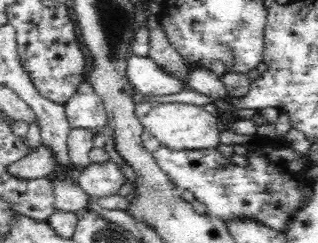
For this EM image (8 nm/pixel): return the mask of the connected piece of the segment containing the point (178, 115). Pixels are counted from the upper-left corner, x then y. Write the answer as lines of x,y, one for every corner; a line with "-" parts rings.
178,102
158,103
141,119
145,131
171,150
210,150
220,144
220,127
218,117
196,106

